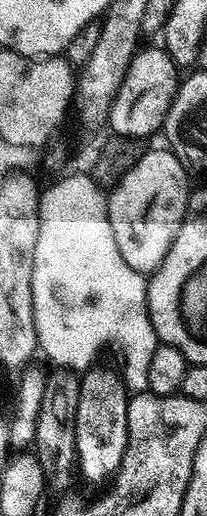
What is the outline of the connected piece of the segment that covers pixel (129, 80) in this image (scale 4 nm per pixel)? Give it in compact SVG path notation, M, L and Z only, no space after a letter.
M139 47L128 66L128 74L124 74L124 82L120 82L120 90L110 107L108 128L113 135L133 138L145 138L161 129L166 123L166 115L178 93L180 69L172 62L165 48Z

